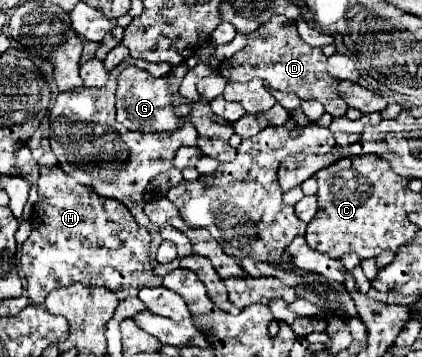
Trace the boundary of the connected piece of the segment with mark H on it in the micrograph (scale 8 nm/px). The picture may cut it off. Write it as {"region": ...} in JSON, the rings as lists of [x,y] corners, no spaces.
{"region":[[[60,166],[44,170],[38,180],[38,202],[32,208],[32,234],[22,244],[20,268],[28,282],[28,300],[42,306],[48,292],[82,282],[116,292],[118,300],[138,296],[142,288],[162,284],[150,264],[150,232],[134,220],[130,210],[118,202],[98,196],[92,188],[78,184]]]}

